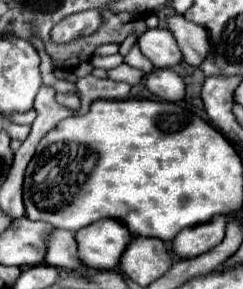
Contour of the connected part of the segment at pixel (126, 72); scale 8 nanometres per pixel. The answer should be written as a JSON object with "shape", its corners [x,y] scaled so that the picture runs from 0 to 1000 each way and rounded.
{"shape":[[[498,221],[498,228],[481,228],[481,235],[465,235],[465,242],[440,249],[440,270],[473,277],[473,284],[523,284],[539,298],[572,291],[588,277],[588,263],[597,256],[580,242],[556,242],[556,235],[523,228],[523,221]]]}

